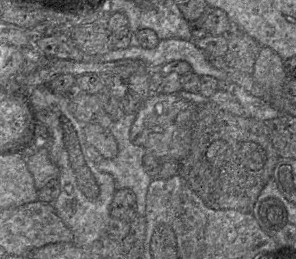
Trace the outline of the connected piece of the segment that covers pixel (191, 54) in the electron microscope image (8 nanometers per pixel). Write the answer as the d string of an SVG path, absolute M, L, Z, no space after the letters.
M165 39L156 47L148 49L132 44L124 49L111 49L102 56L87 57L84 61L112 62L140 60L153 69L160 69L171 61L185 61L198 76L211 76L217 80L228 80L227 74L210 63L210 56L199 49L193 40Z

